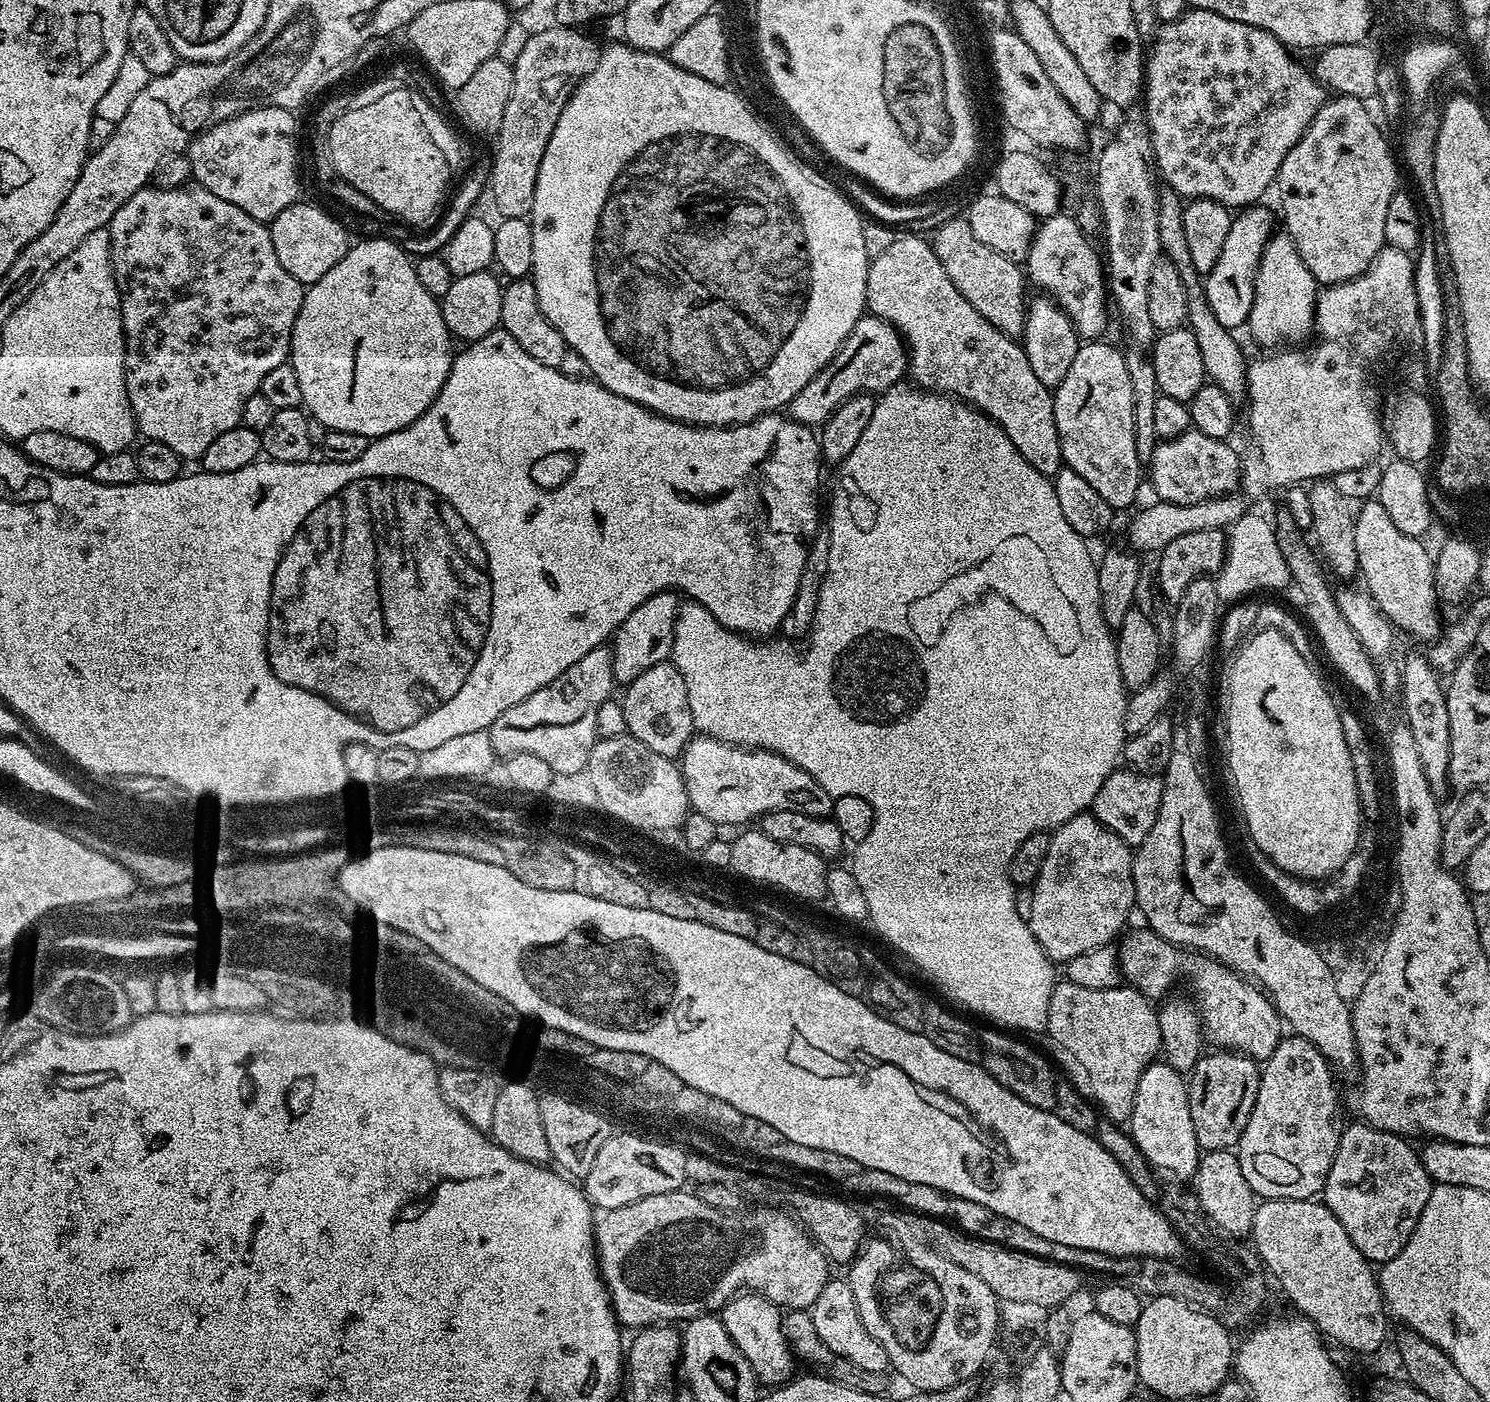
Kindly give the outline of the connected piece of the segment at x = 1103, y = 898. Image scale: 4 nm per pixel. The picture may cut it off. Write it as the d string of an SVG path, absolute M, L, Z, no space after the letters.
M1090 812L1075 815L1051 833L1050 849L1046 852L1046 859L1042 862L1038 878L1031 885L1033 898L1031 918L1028 920L1031 933L1049 960L1064 964L1078 954L1107 947L1119 937L1118 932L1125 924L1130 910L1133 911L1135 907L1133 855L1131 847L1122 842L1109 828L1102 826Z

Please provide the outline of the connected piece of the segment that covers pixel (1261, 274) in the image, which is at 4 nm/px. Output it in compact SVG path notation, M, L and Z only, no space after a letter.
M1277 231L1268 239L1252 285L1254 302L1250 306L1246 328L1252 331L1253 338L1264 350L1272 350L1277 346L1296 346L1301 343L1299 340L1313 335L1318 285L1306 262L1302 262L1302 254L1298 254L1298 246L1287 231Z

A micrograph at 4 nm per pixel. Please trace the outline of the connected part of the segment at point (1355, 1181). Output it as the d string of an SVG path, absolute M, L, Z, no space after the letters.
M1355 1122L1343 1129L1340 1133L1340 1141L1338 1142L1338 1150L1334 1154L1334 1162L1330 1166L1330 1174L1324 1183L1322 1193L1323 1203L1328 1205L1338 1218L1338 1222L1342 1222L1342 1226L1346 1230L1346 1234L1350 1234L1350 1242L1354 1242L1354 1246L1358 1246L1358 1250L1363 1254L1369 1262L1376 1266L1383 1266L1386 1262L1390 1262L1390 1258L1398 1258L1398 1254L1402 1254L1402 1246L1406 1246L1406 1242L1410 1242L1410 1234L1414 1234L1414 1226L1418 1226L1418 1218L1422 1214L1422 1210L1426 1206L1426 1202L1430 1198L1434 1187L1434 1181L1424 1168L1423 1162L1420 1160L1420 1153L1414 1147L1411 1148L1409 1141L1403 1136L1395 1136L1393 1132L1383 1132L1377 1128L1373 1128L1371 1124L1363 1122Z

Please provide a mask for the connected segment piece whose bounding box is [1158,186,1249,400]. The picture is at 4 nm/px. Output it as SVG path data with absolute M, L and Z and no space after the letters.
M1163 187L1159 196L1158 208L1158 236L1159 244L1165 259L1173 262L1181 275L1182 284L1186 288L1187 298L1187 327L1191 329L1199 350L1202 352L1204 373L1207 379L1226 391L1233 400L1240 399L1247 393L1248 385L1248 357L1246 358L1239 342L1234 338L1235 333L1218 321L1214 312L1210 310L1208 299L1205 296L1204 284L1201 273L1194 269L1191 261L1190 250L1187 249L1186 232L1183 229L1184 217L1182 198L1170 187Z

